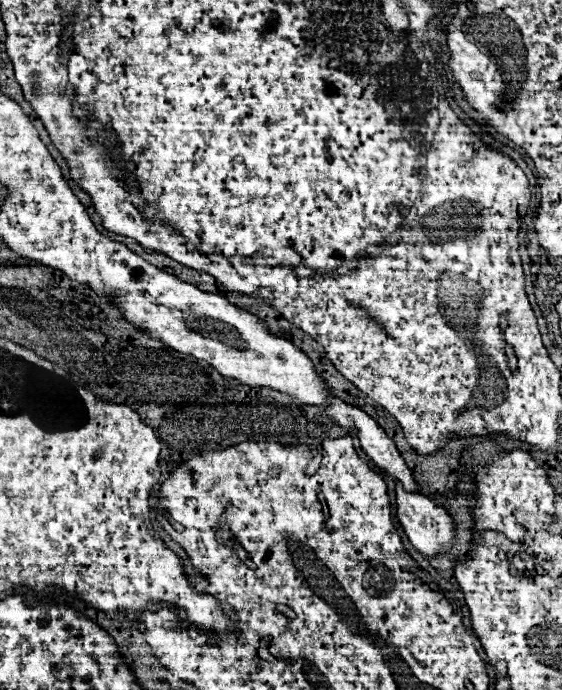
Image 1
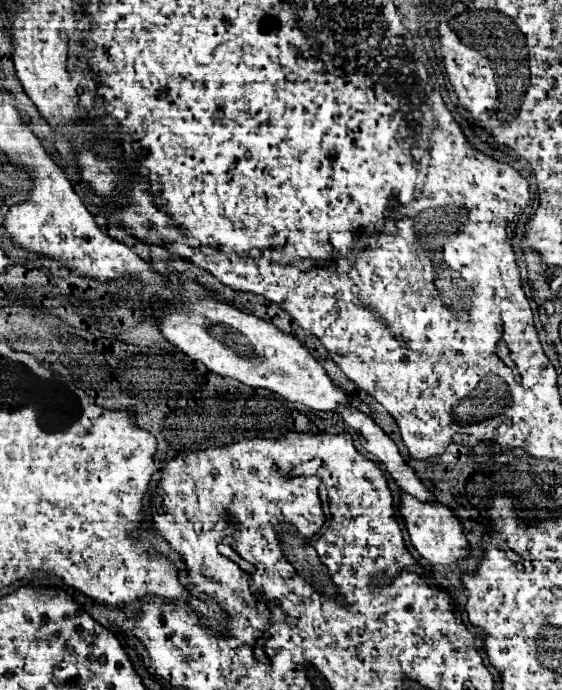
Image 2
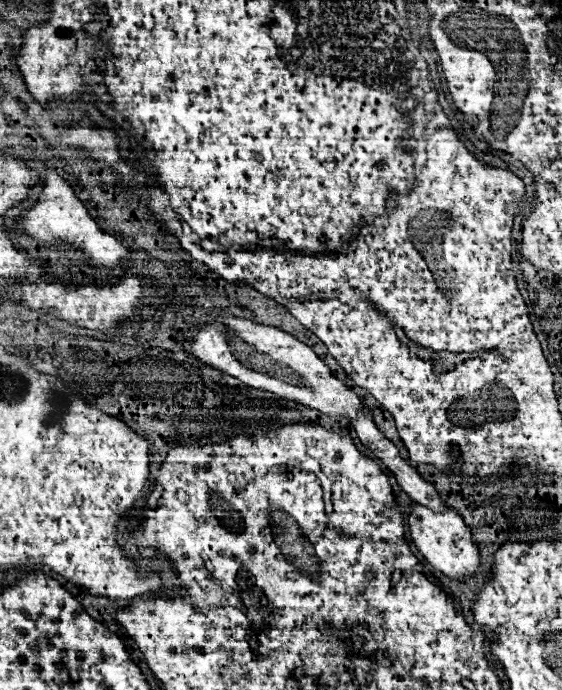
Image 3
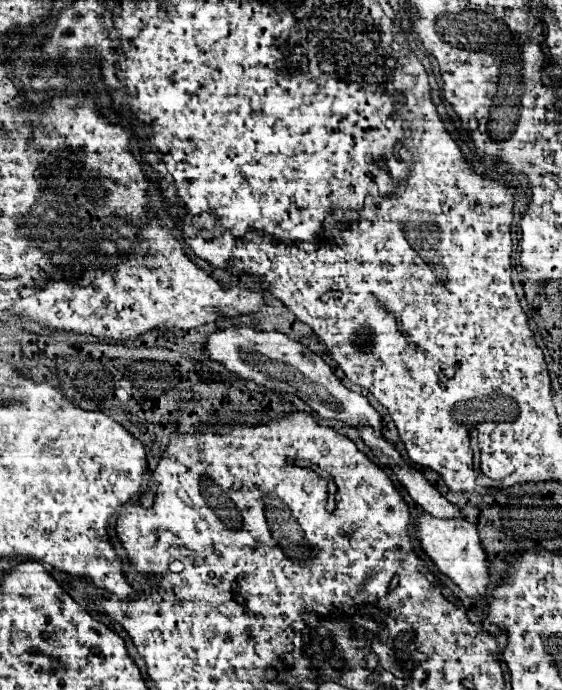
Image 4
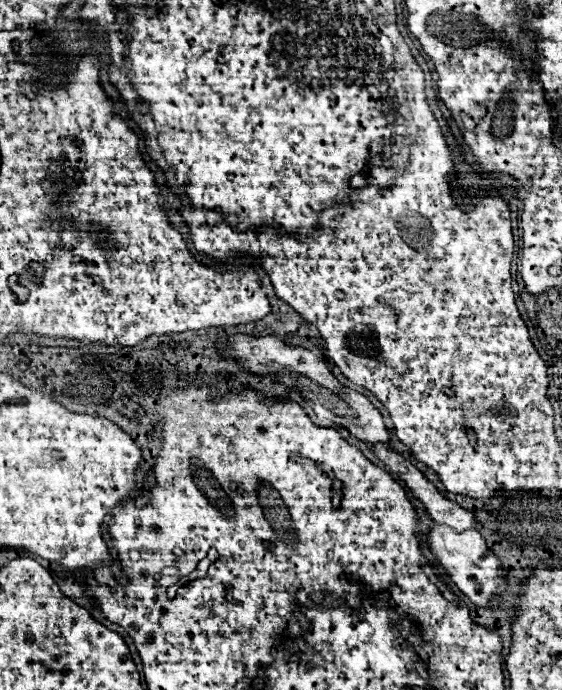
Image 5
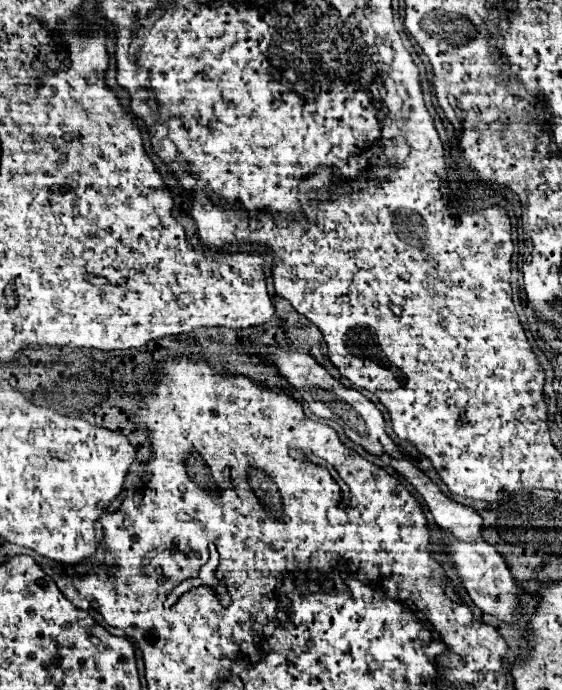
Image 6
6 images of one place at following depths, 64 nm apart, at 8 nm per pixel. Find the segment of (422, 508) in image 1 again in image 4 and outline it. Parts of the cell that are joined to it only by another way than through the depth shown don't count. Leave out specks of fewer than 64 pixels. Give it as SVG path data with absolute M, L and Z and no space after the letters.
M422 512L414 522L414 530L416 530L416 540L420 540L422 550L442 574L446 574L454 584L458 584L468 596L472 598L486 596L486 586L490 582L488 560L486 560L486 554L484 554L484 548L480 544L474 524L462 518L446 520L446 518L434 518Z

